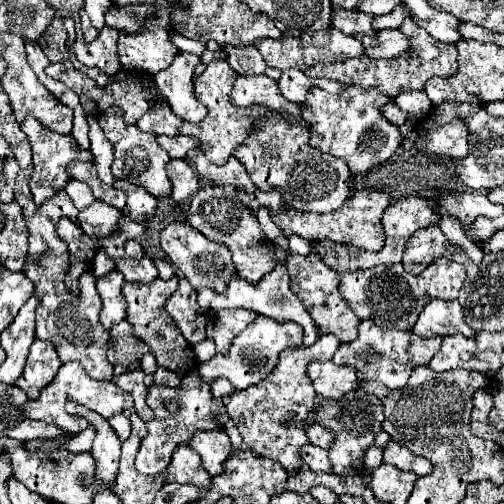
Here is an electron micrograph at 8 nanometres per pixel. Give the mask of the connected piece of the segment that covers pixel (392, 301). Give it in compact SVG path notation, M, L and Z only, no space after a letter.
M438 258L420 276L408 274L402 268L402 264L388 264L387 266L376 266L370 270L346 272L346 274L340 274L338 288L358 318L378 320L382 328L410 330L410 326L416 324L418 314L434 298L456 300L464 278L466 278L466 270L462 268L462 264L448 260L448 258Z

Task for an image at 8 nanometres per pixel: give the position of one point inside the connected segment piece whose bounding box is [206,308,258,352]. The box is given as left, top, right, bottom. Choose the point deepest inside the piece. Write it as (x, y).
(225, 324)

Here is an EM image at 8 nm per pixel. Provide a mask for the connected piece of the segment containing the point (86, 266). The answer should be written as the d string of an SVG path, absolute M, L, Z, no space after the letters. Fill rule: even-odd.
M60 218L56 224L56 234L66 242L70 252L70 268L64 276L66 288L78 296L78 280L84 272L92 272L92 262L96 256L96 244L86 236L70 218Z

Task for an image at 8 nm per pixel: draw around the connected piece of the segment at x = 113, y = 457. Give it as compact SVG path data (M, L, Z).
M68 402L66 404L66 412L86 418L90 428L94 428L96 436L94 436L94 442L92 442L90 454L96 460L96 480L114 482L114 476L118 472L118 460L120 460L122 442L118 440L116 432L108 424L108 420L102 418L100 414L92 412L90 408L76 404L76 402Z

